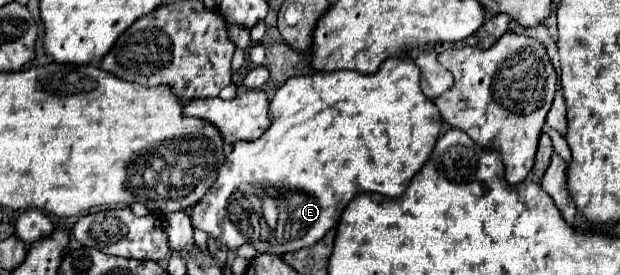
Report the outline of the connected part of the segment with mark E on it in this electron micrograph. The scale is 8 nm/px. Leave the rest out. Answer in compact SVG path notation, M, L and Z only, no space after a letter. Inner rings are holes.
M407 51L385 59L381 69L377 73L373 73L373 75L365 75L365 73L357 73L357 71L333 71L333 73L311 73L311 75L305 75L305 77L289 79L287 83L283 83L277 89L277 93L271 99L269 119L273 123L269 125L269 129L255 141L237 141L233 145L233 151L227 155L227 161L221 167L221 171L217 175L215 183L211 185L209 193L191 209L193 227L209 233L211 237L225 243L231 249L237 249L243 243L251 243L259 253L283 255L283 253L289 253L289 251L299 251L299 247L303 249L303 247L309 247L309 245L317 243L329 229L335 227L335 223L339 221L339 217L341 217L343 209L347 207L347 203L359 193L373 191L373 193L381 193L385 197L401 197L405 193L409 181L413 179L413 175L429 159L429 155L431 155L431 151L435 147L435 141L437 141L437 137L441 133L441 127L443 127L443 119L441 119L435 103L425 97L425 93L419 87L419 81L421 81L421 71L419 71L419 67L415 65L413 57ZM269 201L271 203L275 201L275 225L269 225L265 221L265 217L267 217L265 203L269 203Z

